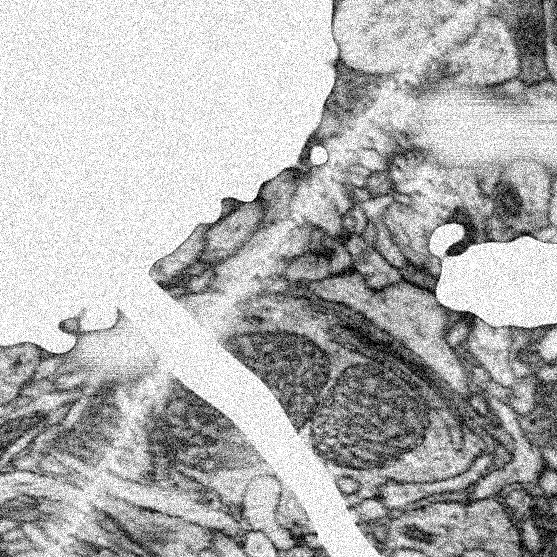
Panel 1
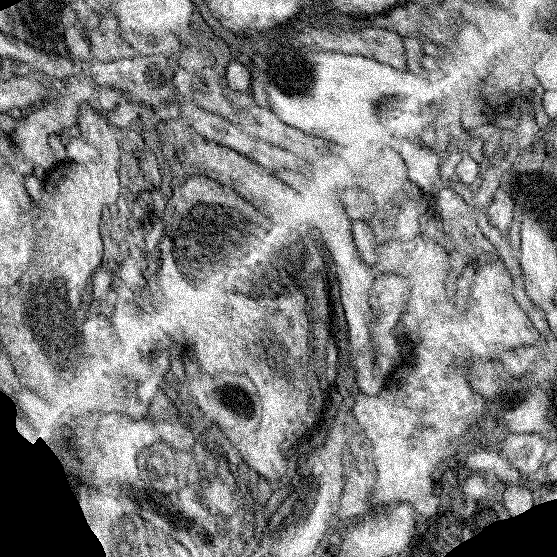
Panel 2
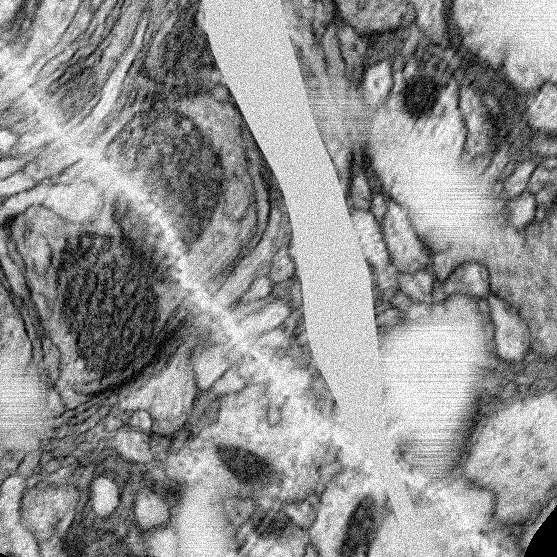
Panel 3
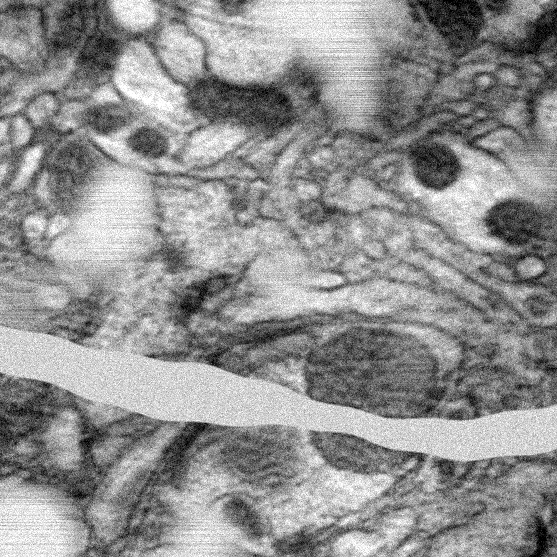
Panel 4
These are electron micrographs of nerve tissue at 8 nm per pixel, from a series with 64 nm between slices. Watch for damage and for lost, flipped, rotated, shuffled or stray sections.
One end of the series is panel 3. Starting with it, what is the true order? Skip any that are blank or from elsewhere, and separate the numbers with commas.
3, 1, 4, 2

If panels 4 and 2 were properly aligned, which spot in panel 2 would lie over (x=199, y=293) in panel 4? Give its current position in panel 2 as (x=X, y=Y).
(x=402, y=367)

